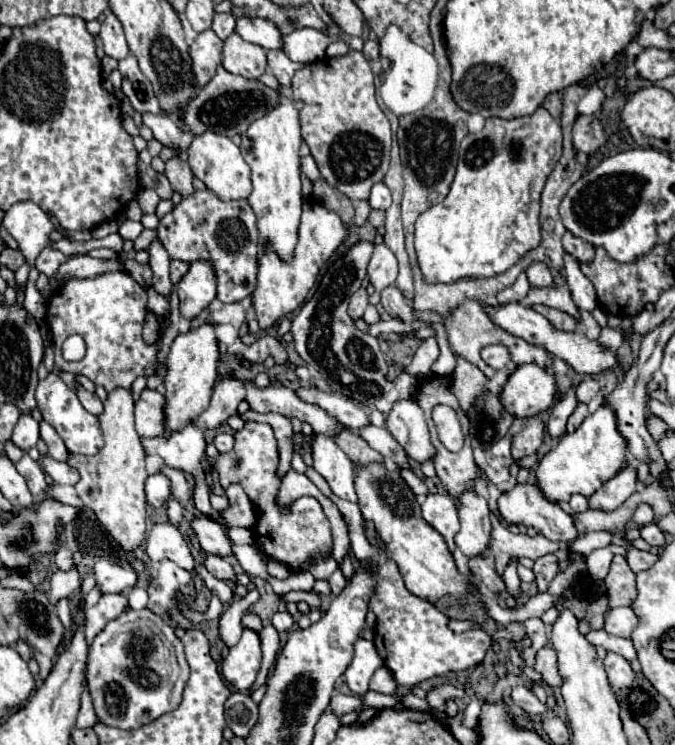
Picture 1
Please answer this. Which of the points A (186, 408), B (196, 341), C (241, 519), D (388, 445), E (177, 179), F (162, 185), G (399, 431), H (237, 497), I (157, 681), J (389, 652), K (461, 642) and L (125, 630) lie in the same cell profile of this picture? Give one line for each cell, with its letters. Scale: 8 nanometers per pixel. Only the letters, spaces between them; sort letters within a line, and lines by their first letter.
A B
C H
D
E
F
G
I L
J K

